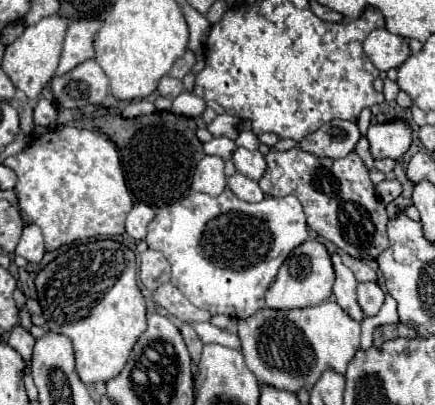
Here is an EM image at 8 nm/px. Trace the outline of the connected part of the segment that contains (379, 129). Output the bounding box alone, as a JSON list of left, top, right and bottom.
[367,121,411,159]

